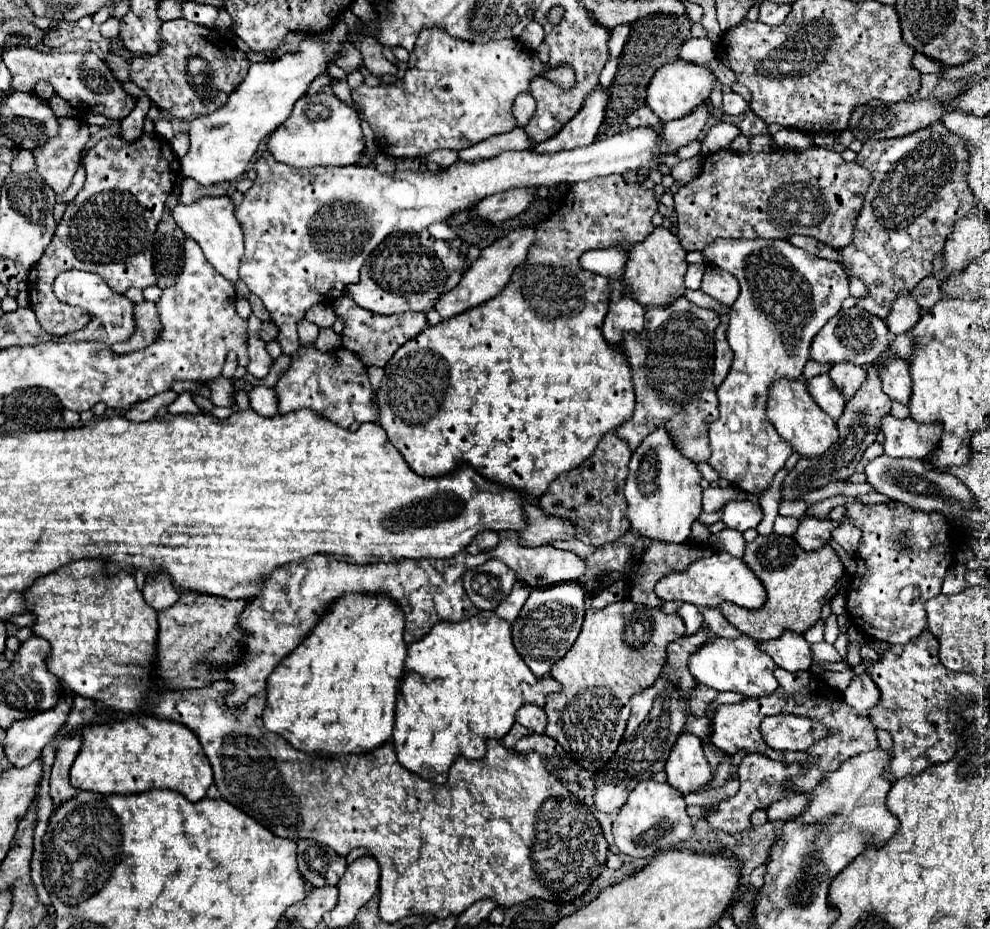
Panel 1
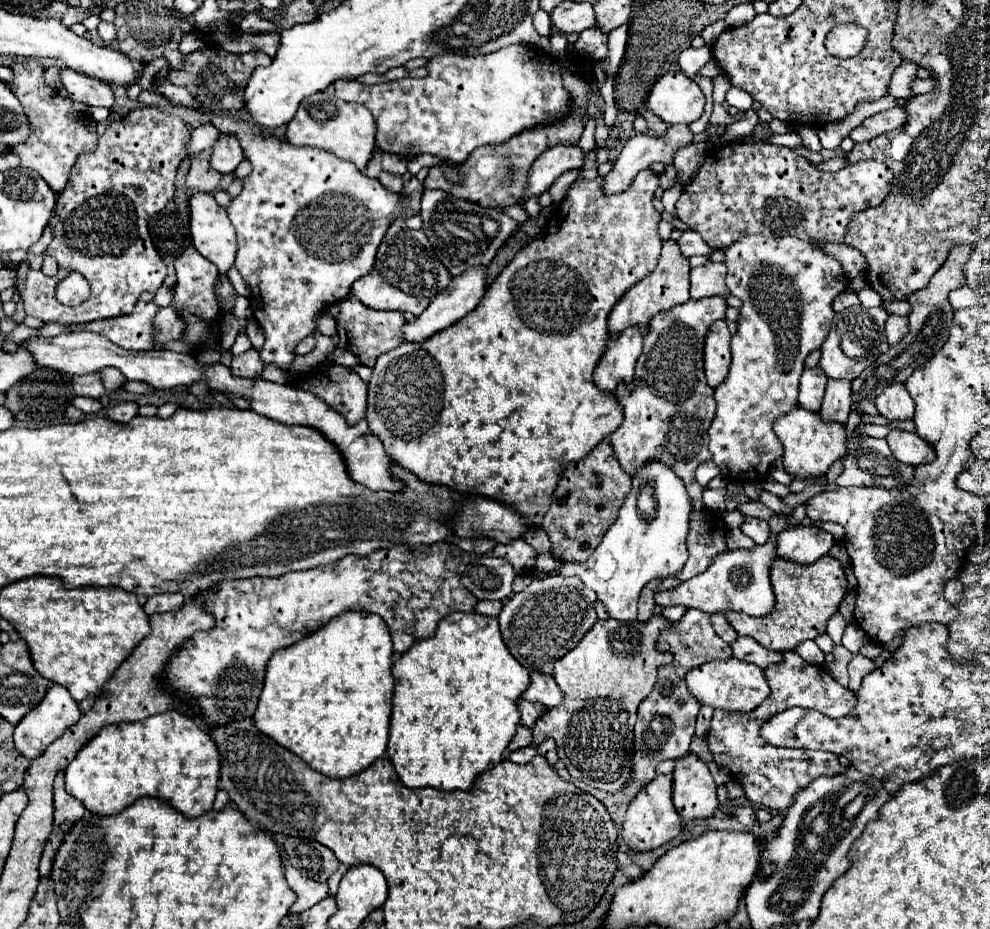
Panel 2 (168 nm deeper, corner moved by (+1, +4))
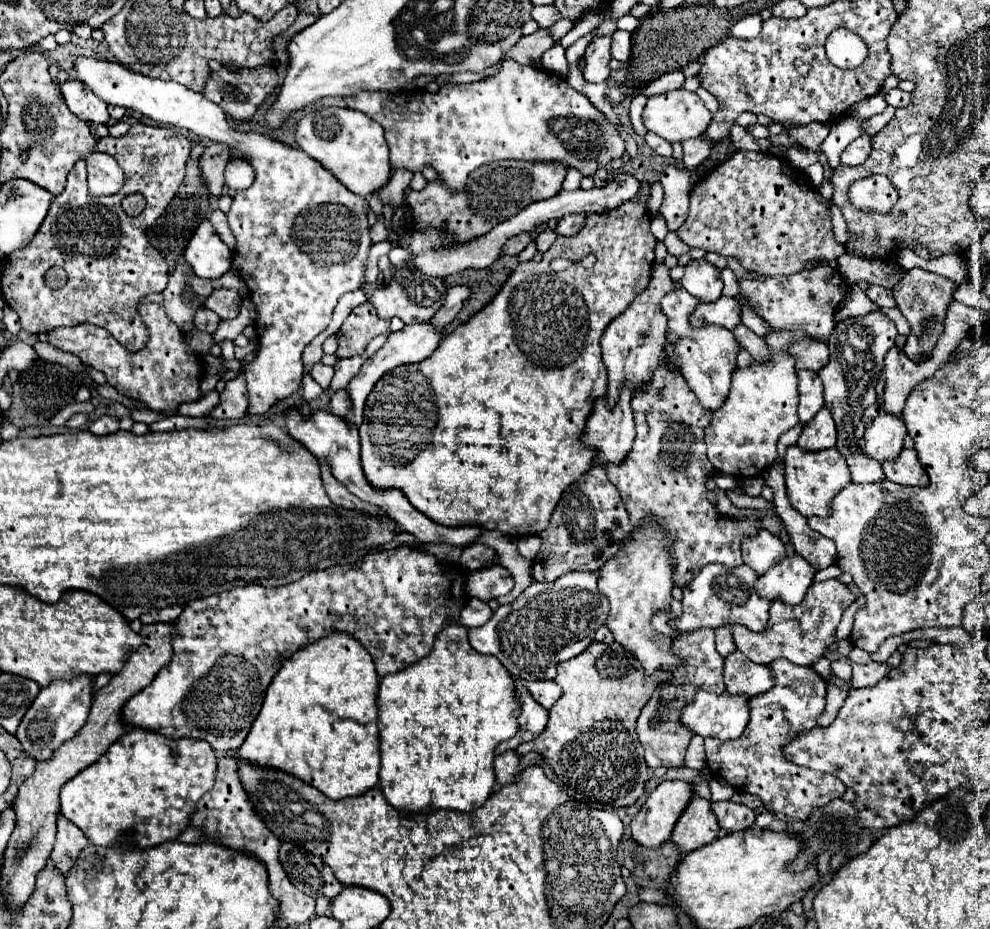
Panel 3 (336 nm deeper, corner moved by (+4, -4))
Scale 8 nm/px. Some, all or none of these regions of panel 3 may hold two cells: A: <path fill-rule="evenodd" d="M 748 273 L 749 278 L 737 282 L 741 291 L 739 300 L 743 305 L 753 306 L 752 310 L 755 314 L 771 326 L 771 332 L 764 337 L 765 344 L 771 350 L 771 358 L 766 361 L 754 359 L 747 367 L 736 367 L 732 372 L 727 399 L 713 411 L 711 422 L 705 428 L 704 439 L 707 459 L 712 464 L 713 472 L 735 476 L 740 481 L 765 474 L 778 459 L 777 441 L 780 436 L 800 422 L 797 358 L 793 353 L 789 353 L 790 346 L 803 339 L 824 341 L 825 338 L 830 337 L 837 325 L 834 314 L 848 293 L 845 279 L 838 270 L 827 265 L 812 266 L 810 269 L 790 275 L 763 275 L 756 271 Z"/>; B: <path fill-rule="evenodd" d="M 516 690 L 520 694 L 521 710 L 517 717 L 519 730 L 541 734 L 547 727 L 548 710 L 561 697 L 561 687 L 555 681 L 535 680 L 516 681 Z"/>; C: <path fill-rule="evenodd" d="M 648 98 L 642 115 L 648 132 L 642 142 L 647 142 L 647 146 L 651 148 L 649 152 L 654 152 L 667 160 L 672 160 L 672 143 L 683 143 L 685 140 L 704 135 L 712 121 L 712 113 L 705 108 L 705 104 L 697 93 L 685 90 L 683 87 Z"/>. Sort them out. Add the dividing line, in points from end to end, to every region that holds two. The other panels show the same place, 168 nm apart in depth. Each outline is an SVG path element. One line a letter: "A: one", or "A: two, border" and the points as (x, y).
A: one
B: two, border (524, 683), (528, 691), (547, 710)
C: two, border (648, 131), (657, 133), (672, 142)

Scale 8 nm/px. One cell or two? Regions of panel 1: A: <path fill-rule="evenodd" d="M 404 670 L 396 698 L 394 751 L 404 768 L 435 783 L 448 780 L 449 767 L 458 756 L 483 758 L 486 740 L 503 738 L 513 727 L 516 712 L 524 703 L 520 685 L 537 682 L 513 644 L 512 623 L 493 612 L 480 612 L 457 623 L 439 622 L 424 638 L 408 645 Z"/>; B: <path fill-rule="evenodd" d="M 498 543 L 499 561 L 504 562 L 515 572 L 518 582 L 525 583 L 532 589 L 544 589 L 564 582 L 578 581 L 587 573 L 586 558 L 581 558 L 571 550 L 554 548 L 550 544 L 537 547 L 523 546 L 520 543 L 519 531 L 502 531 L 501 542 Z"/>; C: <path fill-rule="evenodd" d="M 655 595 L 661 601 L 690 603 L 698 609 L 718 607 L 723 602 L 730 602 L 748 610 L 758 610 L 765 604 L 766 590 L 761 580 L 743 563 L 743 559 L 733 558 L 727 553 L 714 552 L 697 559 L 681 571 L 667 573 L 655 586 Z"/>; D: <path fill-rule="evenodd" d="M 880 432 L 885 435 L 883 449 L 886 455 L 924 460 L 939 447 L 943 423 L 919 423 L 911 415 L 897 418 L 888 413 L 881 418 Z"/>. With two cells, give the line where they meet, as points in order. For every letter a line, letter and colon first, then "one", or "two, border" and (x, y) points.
A: one
B: one
C: one
D: one

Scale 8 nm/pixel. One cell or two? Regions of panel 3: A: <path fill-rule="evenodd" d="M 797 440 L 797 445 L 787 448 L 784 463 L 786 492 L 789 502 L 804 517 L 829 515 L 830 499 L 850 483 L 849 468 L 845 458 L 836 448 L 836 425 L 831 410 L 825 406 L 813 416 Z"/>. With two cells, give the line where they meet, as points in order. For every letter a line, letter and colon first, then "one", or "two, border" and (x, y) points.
A: two, border (797, 445), (812, 450), (831, 446), (835, 447)

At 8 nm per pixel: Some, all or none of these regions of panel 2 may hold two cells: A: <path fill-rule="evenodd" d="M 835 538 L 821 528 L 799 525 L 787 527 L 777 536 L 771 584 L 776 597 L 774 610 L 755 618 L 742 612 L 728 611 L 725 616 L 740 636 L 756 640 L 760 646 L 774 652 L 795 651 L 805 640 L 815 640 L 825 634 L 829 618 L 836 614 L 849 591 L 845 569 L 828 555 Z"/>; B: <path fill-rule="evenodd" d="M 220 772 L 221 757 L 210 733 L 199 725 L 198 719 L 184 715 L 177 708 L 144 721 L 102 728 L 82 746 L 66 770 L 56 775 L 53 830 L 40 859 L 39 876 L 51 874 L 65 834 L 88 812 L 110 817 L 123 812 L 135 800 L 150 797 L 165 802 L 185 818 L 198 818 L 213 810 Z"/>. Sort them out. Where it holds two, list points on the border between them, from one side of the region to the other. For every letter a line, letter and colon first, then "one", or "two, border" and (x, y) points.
A: two, border (827, 555), (809, 564), (796, 563), (786, 560), (781, 556), (775, 557)
B: two, border (65, 771), (64, 789), (75, 797), (85, 807), (87, 812)

